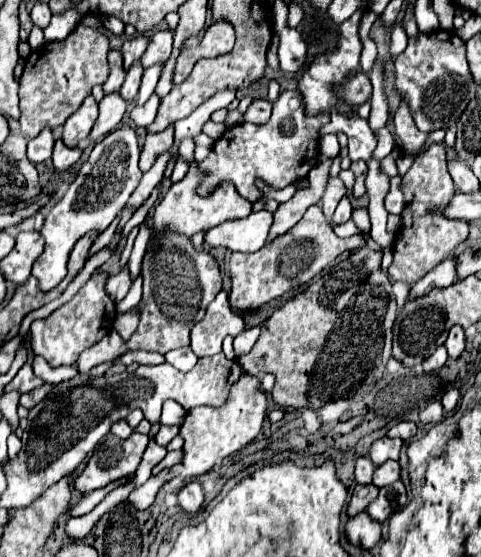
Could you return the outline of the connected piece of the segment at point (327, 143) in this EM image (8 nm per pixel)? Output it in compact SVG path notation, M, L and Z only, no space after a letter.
M324 135L324 137L320 139L320 153L322 153L324 157L330 157L330 159L340 153L340 145L338 145L336 135Z

